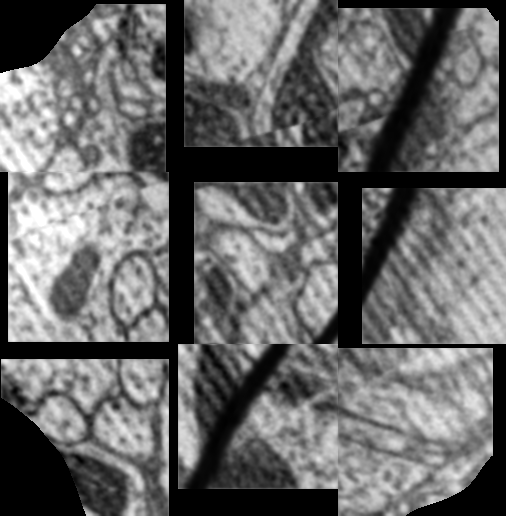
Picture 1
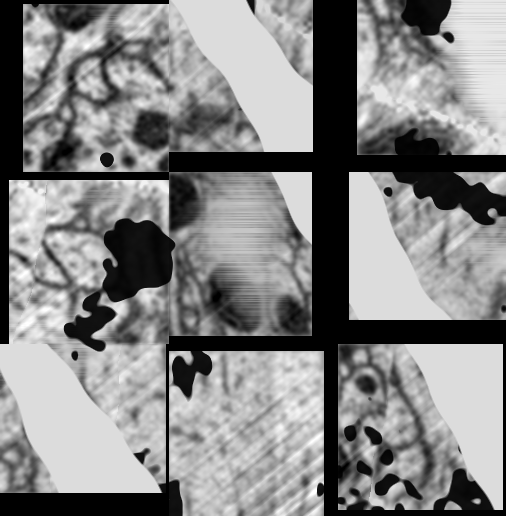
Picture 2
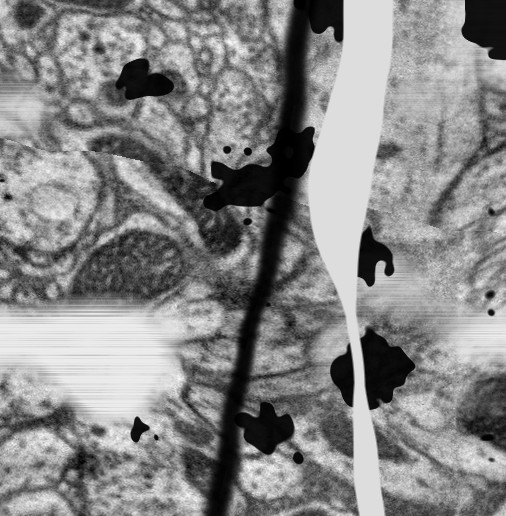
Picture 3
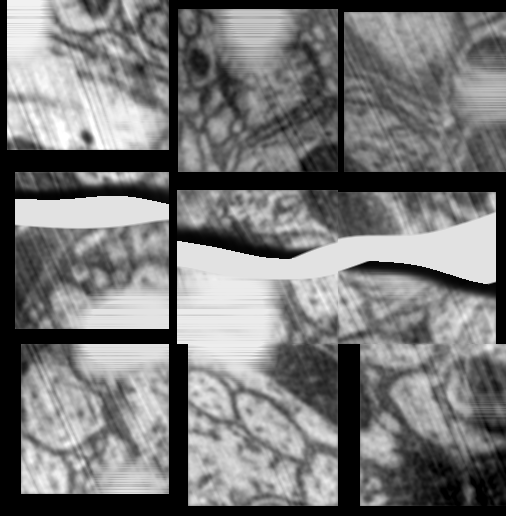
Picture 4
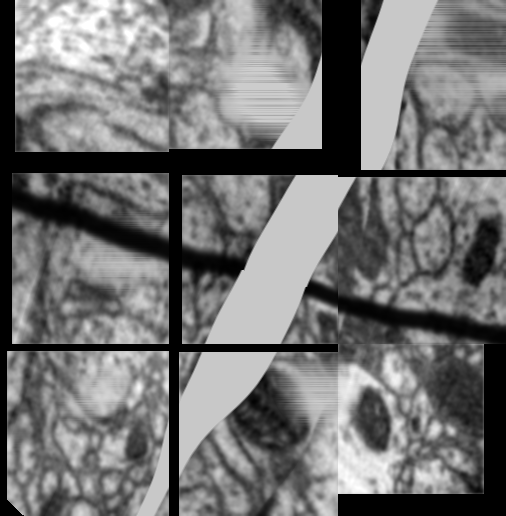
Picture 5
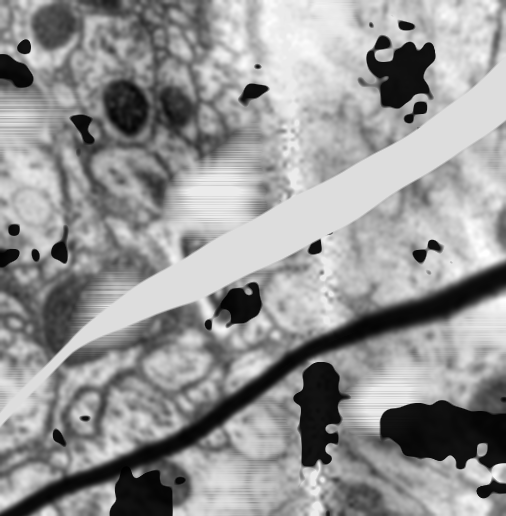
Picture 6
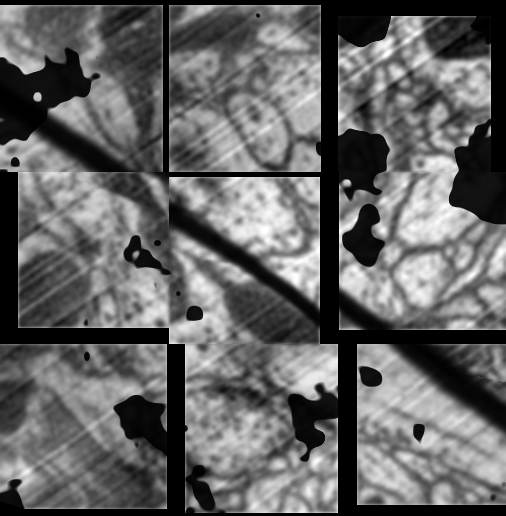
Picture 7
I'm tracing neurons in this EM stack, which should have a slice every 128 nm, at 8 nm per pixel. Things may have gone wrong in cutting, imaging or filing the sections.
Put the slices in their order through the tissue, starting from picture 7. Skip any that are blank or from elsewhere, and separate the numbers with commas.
7, 4, 5, 1, 3, 6, 2

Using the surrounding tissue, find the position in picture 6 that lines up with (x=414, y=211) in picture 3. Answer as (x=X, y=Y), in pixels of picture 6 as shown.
(x=457, y=254)

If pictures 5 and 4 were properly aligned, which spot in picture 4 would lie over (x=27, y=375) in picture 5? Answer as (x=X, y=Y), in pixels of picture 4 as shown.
(x=314, y=21)

